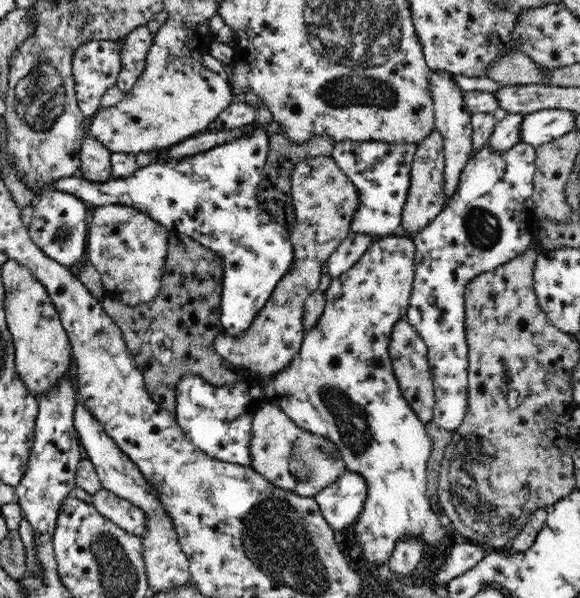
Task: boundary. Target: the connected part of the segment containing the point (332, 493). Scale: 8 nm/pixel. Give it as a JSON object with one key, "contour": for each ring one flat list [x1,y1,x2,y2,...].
{"contour":[[346,471,328,488,318,492,315,500,327,523,334,530,342,530,357,520,366,498,366,481,359,474]]}

